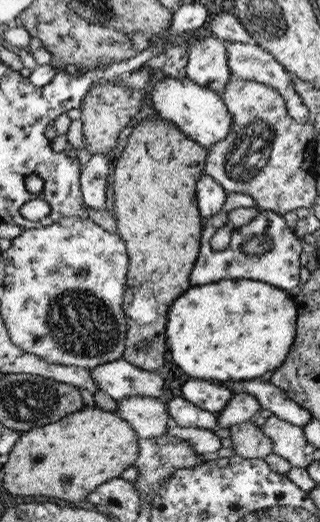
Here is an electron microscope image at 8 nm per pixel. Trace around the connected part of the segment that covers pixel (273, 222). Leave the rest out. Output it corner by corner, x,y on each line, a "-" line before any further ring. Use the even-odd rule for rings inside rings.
242,192
226,193
225,200
221,206
221,210
215,213
215,216
203,220
203,232
201,232
201,244
199,244
199,256
197,262
189,274
189,284
191,286
199,286
199,284
207,284
207,282
217,282
217,280
235,280
247,279
257,280
258,282
269,284
272,287
279,288
284,291
293,293
299,285
299,253
302,251
299,244
299,236
296,232
289,231
289,227
285,225
283,216
269,210
261,210
257,207
257,203
250,196
-
236,208
254,208
257,214
244,226
233,227
231,230
231,240
225,250
215,251
209,246
209,238
215,234
218,228
223,228
229,224
227,215
230,210
-
255,236
265,236
271,242
271,249
262,254
244,254
241,251
241,244
249,238

